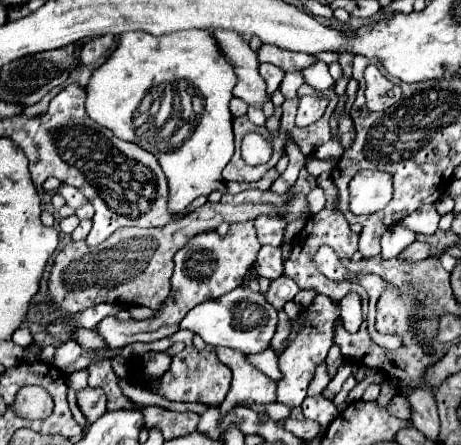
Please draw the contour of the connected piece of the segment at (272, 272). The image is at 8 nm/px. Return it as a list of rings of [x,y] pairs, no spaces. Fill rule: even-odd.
[[[261,246],[253,270],[255,270],[257,276],[265,276],[269,280],[275,280],[275,278],[283,276],[281,250],[279,248],[271,248],[271,246]]]

